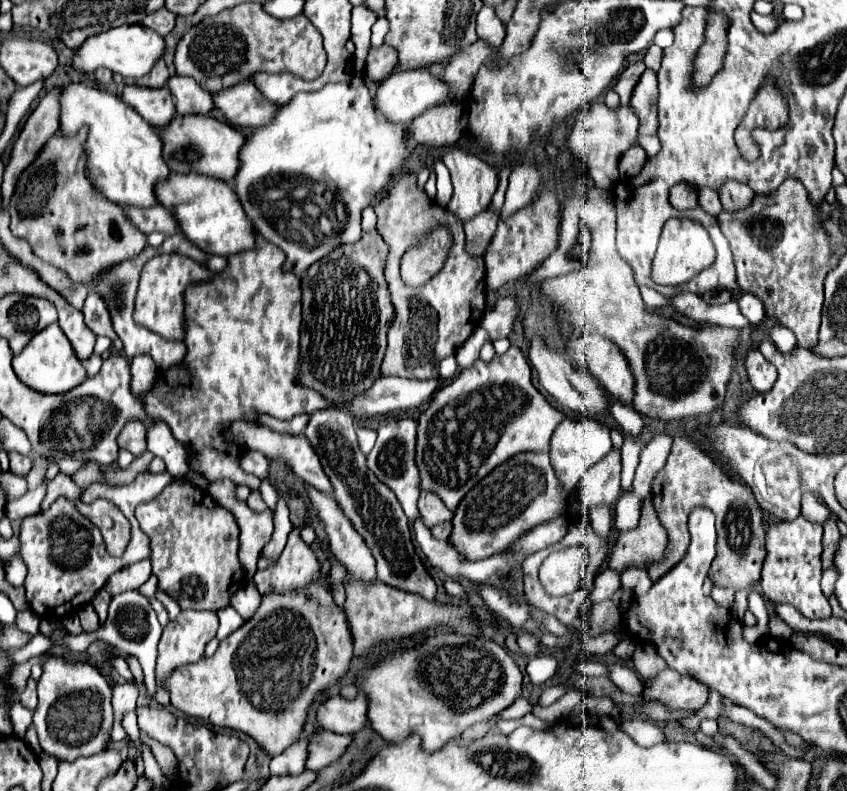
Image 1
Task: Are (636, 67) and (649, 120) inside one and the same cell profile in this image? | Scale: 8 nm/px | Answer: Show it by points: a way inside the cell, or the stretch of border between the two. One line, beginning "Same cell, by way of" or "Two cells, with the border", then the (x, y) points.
Two cells, with the border (630, 105), (630, 99), (633, 90), (635, 89), (635, 86), (639, 83), (640, 77), (643, 75), (643, 72), (646, 70), (646, 68)

